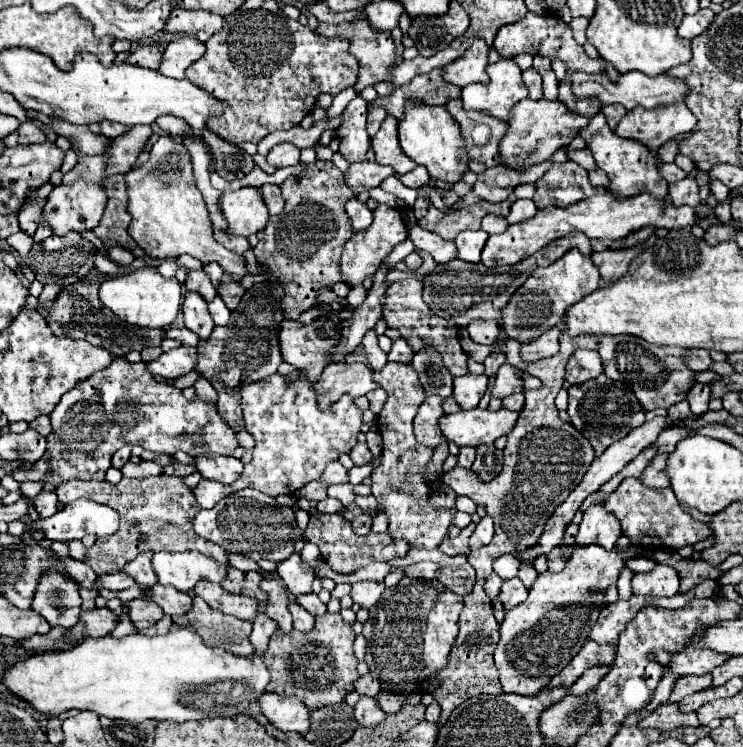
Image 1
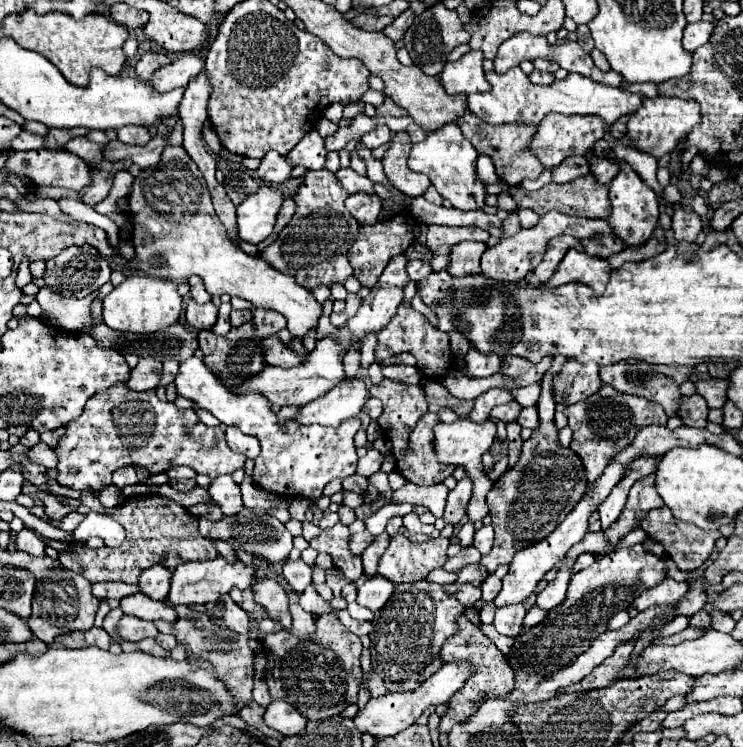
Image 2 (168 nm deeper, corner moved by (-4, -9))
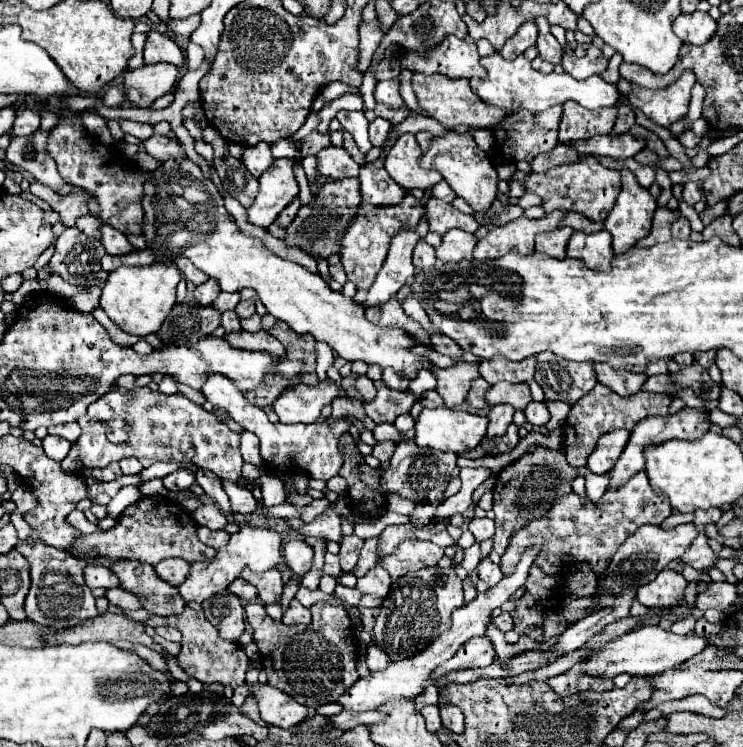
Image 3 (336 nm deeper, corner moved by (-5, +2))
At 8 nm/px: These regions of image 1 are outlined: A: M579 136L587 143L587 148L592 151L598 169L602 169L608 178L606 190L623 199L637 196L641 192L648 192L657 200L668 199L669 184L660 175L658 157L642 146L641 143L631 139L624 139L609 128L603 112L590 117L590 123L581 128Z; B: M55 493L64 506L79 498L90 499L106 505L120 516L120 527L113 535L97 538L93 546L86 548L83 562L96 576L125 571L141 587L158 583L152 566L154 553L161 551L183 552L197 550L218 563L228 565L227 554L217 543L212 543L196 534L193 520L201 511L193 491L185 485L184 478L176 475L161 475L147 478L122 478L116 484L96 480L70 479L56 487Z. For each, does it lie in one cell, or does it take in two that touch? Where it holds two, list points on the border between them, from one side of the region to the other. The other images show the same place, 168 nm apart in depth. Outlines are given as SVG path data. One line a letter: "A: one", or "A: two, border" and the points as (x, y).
A: one
B: two, border (153, 554), (149, 550), (140, 552), (127, 562), (123, 569)

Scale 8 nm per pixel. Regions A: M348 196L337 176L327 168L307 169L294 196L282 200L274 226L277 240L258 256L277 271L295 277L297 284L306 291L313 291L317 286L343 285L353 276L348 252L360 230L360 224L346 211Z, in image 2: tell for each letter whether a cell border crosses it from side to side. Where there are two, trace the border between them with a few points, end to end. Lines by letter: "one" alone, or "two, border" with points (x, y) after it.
A: two, border (292, 198), (295, 210), (287, 223), (277, 232)

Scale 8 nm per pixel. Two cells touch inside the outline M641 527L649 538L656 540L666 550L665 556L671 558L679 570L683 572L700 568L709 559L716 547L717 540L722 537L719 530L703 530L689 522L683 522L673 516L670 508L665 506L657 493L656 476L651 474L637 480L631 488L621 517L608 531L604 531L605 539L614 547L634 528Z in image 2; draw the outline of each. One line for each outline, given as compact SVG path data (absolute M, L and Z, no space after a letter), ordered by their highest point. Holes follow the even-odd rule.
M654 474L637 480L629 492L620 519L608 531L604 531L605 539L614 547L628 532L639 527L638 521L646 512L662 508L663 505L663 499L657 493Z
M668 506L654 508L646 512L638 521L639 526L646 532L649 538L656 540L666 550L665 556L671 558L679 570L683 572L700 568L709 559L711 552L716 547L717 540L722 537L719 530L703 530L689 522L683 522L673 516Z

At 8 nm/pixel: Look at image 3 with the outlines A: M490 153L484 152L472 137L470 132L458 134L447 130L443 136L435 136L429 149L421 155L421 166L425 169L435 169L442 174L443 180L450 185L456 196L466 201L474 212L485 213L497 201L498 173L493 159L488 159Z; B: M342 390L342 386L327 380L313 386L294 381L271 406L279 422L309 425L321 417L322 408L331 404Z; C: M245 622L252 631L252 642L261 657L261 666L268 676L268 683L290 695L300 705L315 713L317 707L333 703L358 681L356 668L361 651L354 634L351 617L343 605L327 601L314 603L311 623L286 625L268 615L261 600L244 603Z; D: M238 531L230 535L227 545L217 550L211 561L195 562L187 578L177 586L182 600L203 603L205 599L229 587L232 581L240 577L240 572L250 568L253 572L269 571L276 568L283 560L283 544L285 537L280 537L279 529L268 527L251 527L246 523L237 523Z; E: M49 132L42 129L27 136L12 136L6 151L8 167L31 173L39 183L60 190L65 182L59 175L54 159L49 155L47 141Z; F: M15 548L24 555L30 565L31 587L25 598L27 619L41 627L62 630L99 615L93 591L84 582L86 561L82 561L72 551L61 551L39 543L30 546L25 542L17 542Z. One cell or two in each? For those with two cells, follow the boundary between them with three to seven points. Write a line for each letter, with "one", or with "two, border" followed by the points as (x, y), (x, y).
A: one
B: one
C: one
D: one
E: one
F: one

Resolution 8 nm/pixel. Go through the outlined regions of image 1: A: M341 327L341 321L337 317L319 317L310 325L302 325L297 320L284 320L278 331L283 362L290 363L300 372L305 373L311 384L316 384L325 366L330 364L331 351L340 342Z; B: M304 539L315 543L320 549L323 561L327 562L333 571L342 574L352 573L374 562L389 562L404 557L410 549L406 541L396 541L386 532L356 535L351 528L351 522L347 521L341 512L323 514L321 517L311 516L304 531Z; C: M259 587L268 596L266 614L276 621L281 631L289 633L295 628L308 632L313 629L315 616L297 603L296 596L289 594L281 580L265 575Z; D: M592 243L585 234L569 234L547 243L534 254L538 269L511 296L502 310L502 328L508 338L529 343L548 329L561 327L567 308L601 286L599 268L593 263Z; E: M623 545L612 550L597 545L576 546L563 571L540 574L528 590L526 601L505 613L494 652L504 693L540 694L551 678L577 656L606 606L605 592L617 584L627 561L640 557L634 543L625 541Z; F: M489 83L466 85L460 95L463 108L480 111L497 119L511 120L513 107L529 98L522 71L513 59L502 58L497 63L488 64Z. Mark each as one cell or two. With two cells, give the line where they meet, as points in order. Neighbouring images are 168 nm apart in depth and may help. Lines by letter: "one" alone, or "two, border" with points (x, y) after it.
A: one
B: one
C: two, border (289, 594), (287, 596), (287, 610), (291, 616), (293, 627)
D: two, border (591, 256), (583, 254), (576, 247), (573, 247), (548, 265), (538, 267)
E: one
F: one

